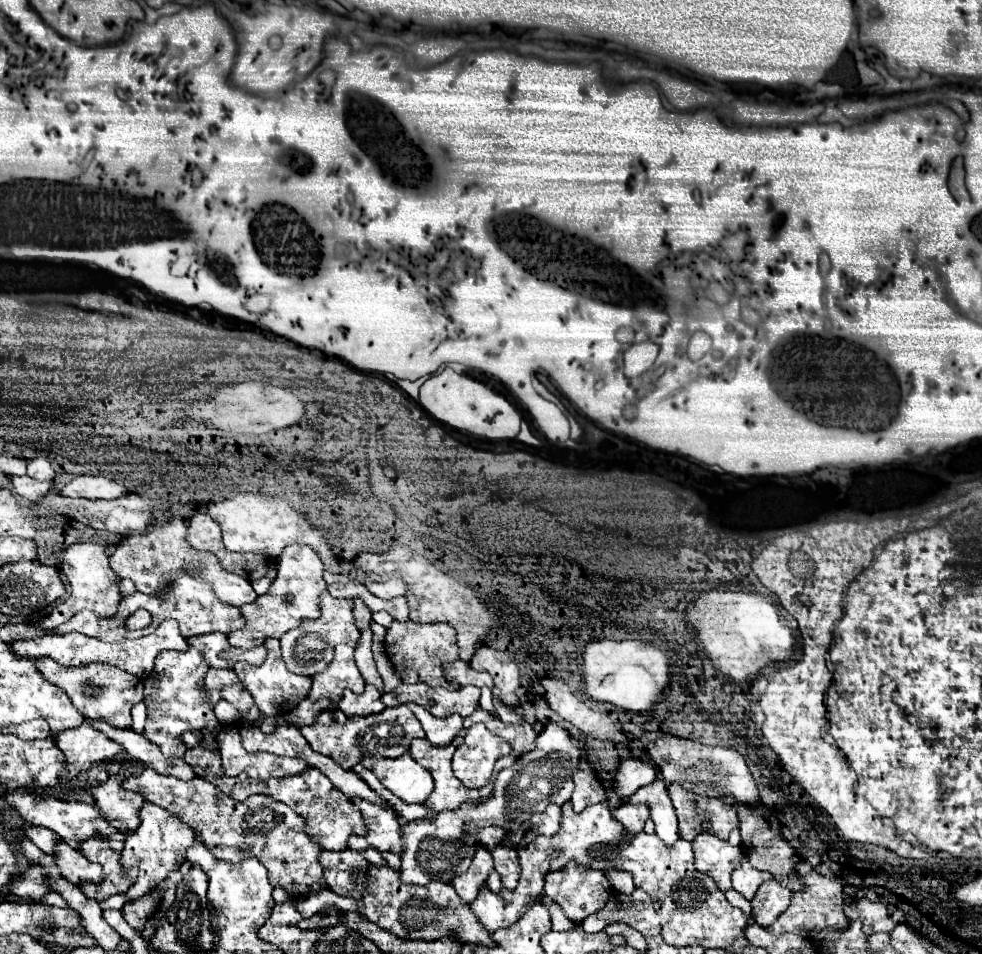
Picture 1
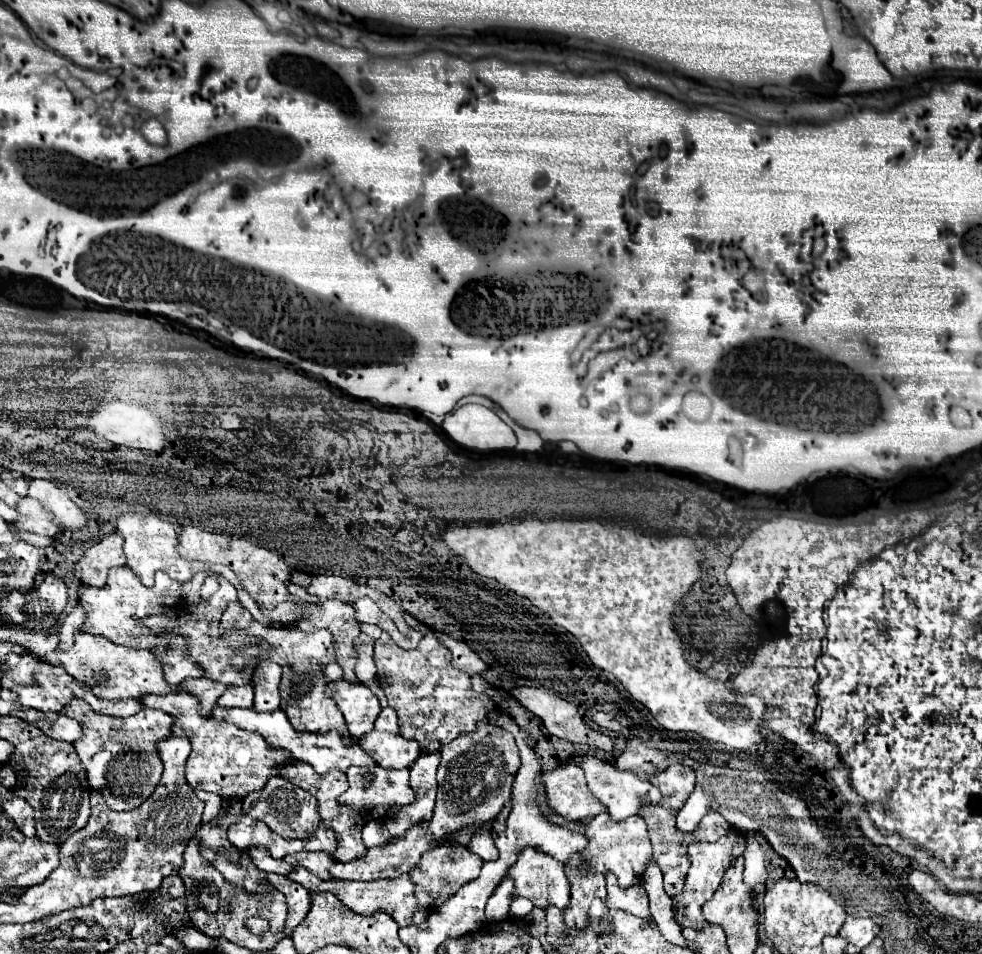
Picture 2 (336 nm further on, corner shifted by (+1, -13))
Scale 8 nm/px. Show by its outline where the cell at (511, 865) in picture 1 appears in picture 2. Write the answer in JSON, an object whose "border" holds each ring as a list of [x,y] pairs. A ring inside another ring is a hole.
{"border":[[[491,832],[475,834],[473,842],[469,842],[467,848],[469,848],[473,854],[481,856],[483,860],[497,860],[497,858],[499,858],[499,852],[497,852],[497,848],[495,848],[495,844],[493,844]]]}

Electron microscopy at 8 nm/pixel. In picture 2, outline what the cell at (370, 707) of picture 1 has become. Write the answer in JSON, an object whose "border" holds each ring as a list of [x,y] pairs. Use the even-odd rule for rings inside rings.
{"border":[[[337,680],[327,686],[327,694],[341,710],[353,738],[361,738],[373,730],[373,722],[379,716],[381,706],[367,686]]]}

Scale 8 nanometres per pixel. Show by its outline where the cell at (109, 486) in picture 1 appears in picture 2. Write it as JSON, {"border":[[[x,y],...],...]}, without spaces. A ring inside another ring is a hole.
{"border":[[[23,498],[17,506],[21,512],[21,518],[15,522],[17,530],[27,530],[35,532],[41,536],[55,536],[59,532],[57,524],[53,522],[53,516],[43,508],[43,504],[35,498]]]}

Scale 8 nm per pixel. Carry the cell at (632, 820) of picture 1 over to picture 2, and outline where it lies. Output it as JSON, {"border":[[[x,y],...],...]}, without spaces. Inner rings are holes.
{"border":[[[601,812],[585,826],[583,834],[589,838],[589,846],[587,846],[585,854],[571,858],[565,864],[565,872],[571,882],[571,902],[569,902],[567,910],[563,910],[563,916],[565,916],[567,926],[571,926],[571,928],[587,926],[587,918],[589,918],[587,910],[589,910],[591,902],[595,898],[605,900],[605,896],[607,896],[605,872],[613,870],[619,878],[619,884],[623,888],[627,888],[627,886],[641,882],[645,866],[651,858],[651,842],[647,836],[645,820],[641,816],[633,816],[623,822],[615,822],[615,820],[611,820],[611,816],[607,812]]]}

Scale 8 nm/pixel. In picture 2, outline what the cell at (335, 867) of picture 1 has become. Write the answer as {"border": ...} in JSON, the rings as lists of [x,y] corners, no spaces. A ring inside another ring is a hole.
{"border":[[[253,846],[249,848],[249,854],[253,854],[253,864],[259,870],[265,872],[277,872],[277,874],[291,874],[297,870],[297,866],[289,866],[285,860],[275,860],[271,858],[269,850],[265,850],[263,846]]]}

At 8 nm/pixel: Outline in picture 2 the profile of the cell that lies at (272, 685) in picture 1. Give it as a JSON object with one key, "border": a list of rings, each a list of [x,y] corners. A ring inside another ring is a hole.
{"border":[[[261,660],[253,674],[253,690],[255,690],[255,712],[275,712],[279,708],[279,680],[281,666],[271,660]]]}

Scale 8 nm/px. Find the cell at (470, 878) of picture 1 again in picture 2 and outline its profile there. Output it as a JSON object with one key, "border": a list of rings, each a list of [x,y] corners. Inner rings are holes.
{"border":[[[441,844],[437,848],[425,852],[423,858],[421,858],[421,862],[409,872],[409,876],[417,884],[417,900],[419,900],[419,904],[425,906],[425,908],[441,906],[463,884],[475,880],[477,874],[481,872],[481,866],[483,866],[483,860],[477,858],[477,854],[473,854],[473,852],[469,852],[467,848],[461,848],[461,846],[457,846],[457,850],[449,850],[449,846]]]}

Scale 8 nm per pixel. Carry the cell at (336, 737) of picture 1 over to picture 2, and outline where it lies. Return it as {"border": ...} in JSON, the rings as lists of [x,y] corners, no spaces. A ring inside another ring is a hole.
{"border":[[[215,708],[213,710],[213,716],[215,718],[221,718],[225,722],[231,722],[235,726],[241,726],[243,730],[249,730],[249,732],[257,732],[261,734],[269,746],[277,746],[277,748],[285,748],[287,752],[293,754],[295,760],[301,760],[301,762],[307,762],[315,768],[315,772],[319,774],[325,774],[329,772],[331,768],[337,768],[341,772],[347,772],[349,766],[365,766],[369,770],[373,770],[377,766],[377,762],[371,758],[371,754],[365,754],[365,750],[359,746],[359,742],[349,742],[349,744],[343,744],[343,738],[341,734],[333,728],[325,734],[315,734],[315,732],[299,732],[291,726],[287,714],[283,710],[275,710],[273,714],[261,714],[261,712],[255,712],[255,710],[243,710],[243,708],[233,708],[233,710],[221,710],[221,708]]]}

